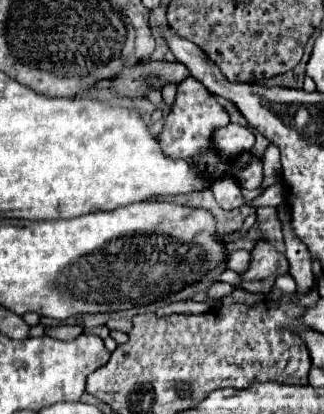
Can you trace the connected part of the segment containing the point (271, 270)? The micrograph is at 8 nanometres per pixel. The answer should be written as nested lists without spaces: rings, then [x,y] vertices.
[[[259,241],[251,251],[251,263],[245,273],[241,273],[241,287],[249,293],[269,293],[273,281],[279,275],[289,273],[289,263],[283,253],[267,241]]]

